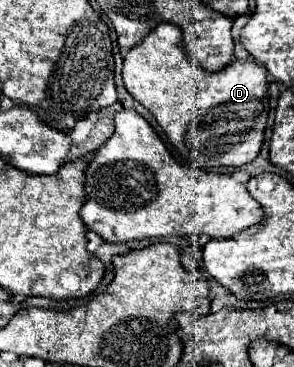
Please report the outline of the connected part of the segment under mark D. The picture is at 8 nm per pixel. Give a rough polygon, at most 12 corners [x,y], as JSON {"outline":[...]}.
{"outline":[[174,23],[124,55],[126,91],[198,167],[258,157],[268,71],[204,71]]}

